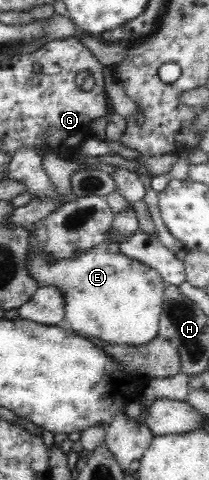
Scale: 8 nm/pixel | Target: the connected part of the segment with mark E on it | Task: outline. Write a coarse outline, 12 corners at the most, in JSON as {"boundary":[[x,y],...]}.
{"boundary":[[106,241],[34,256],[63,322],[105,344],[156,338],[166,282]]}

